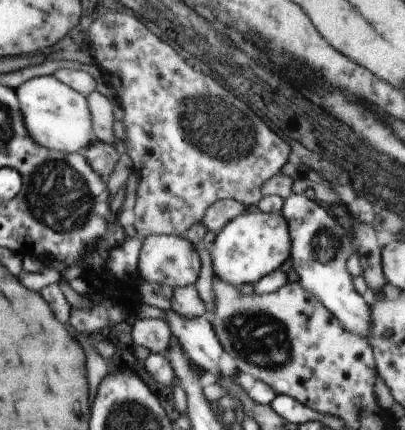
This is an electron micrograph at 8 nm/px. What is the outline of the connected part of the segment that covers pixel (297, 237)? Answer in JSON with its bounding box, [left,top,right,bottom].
[282,193,372,340]

